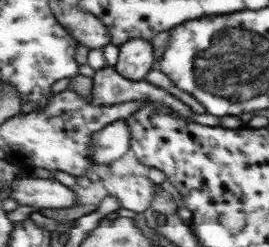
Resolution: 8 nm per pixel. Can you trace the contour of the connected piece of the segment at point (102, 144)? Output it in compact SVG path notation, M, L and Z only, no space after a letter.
M127 118L117 120L93 134L91 153L96 164L110 164L128 154L133 134Z

